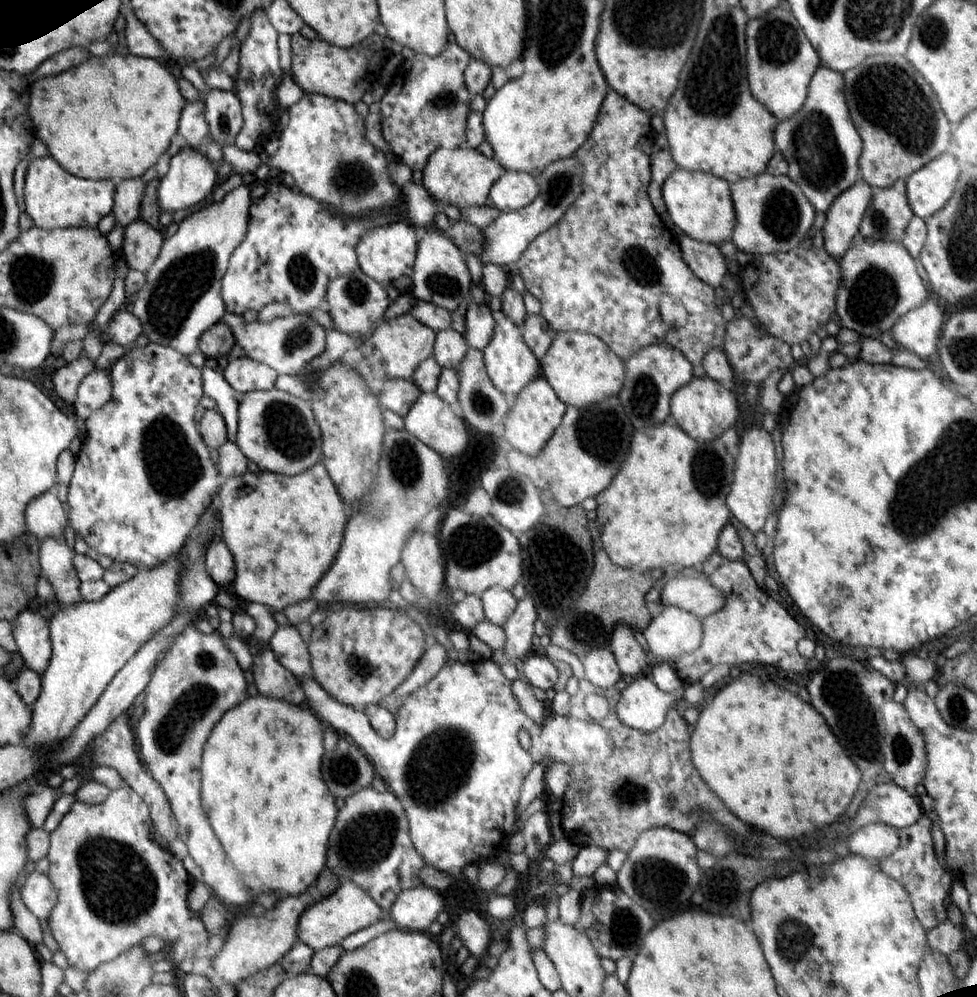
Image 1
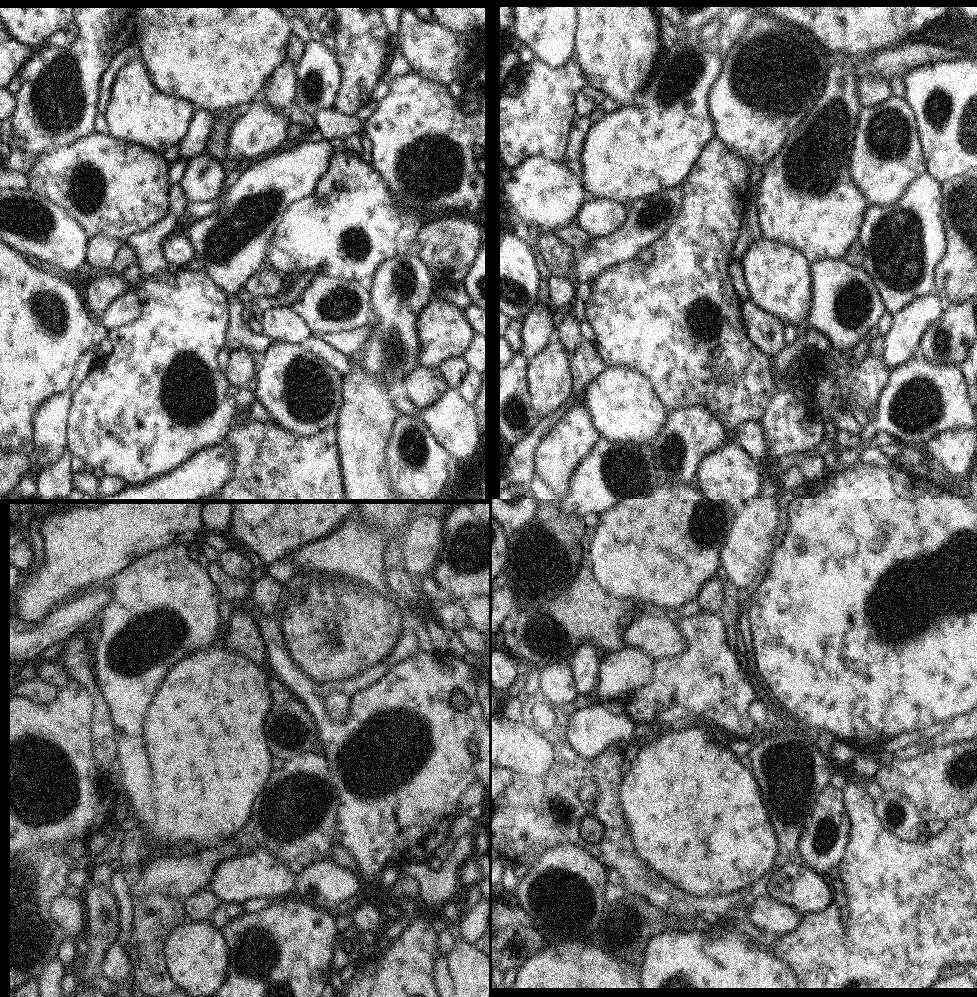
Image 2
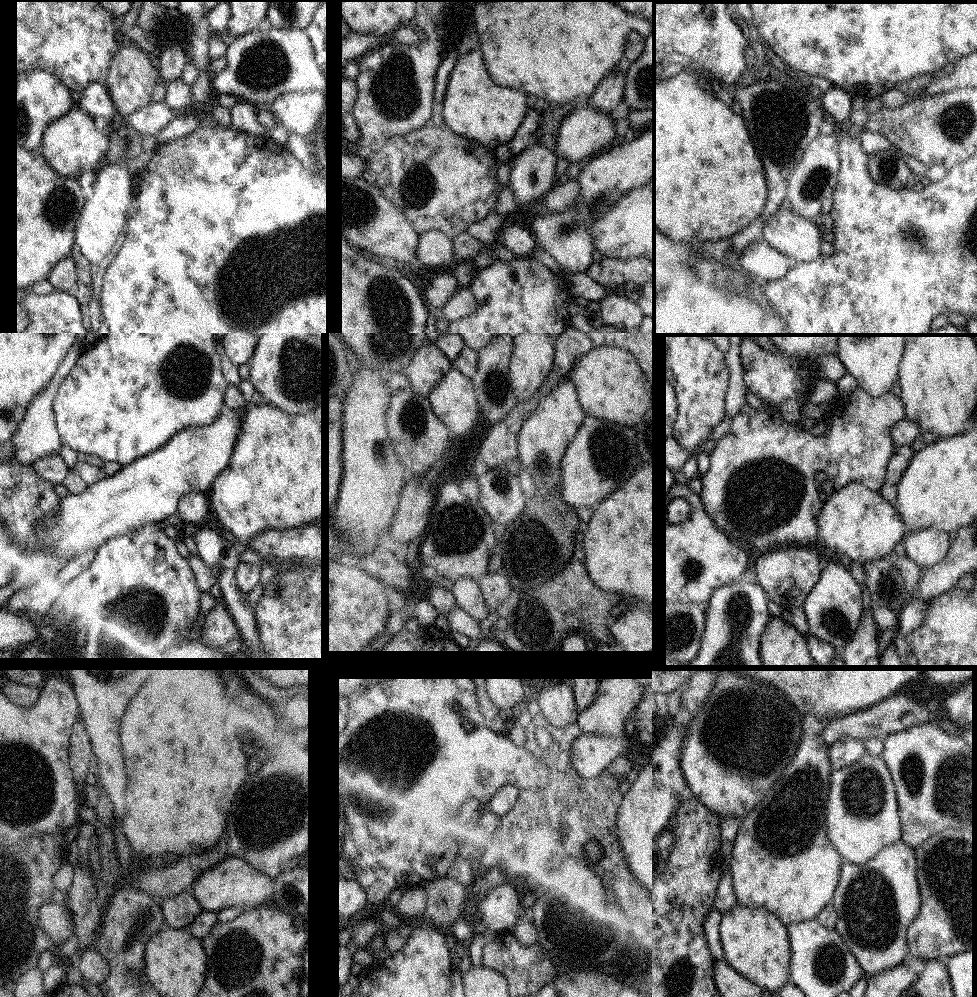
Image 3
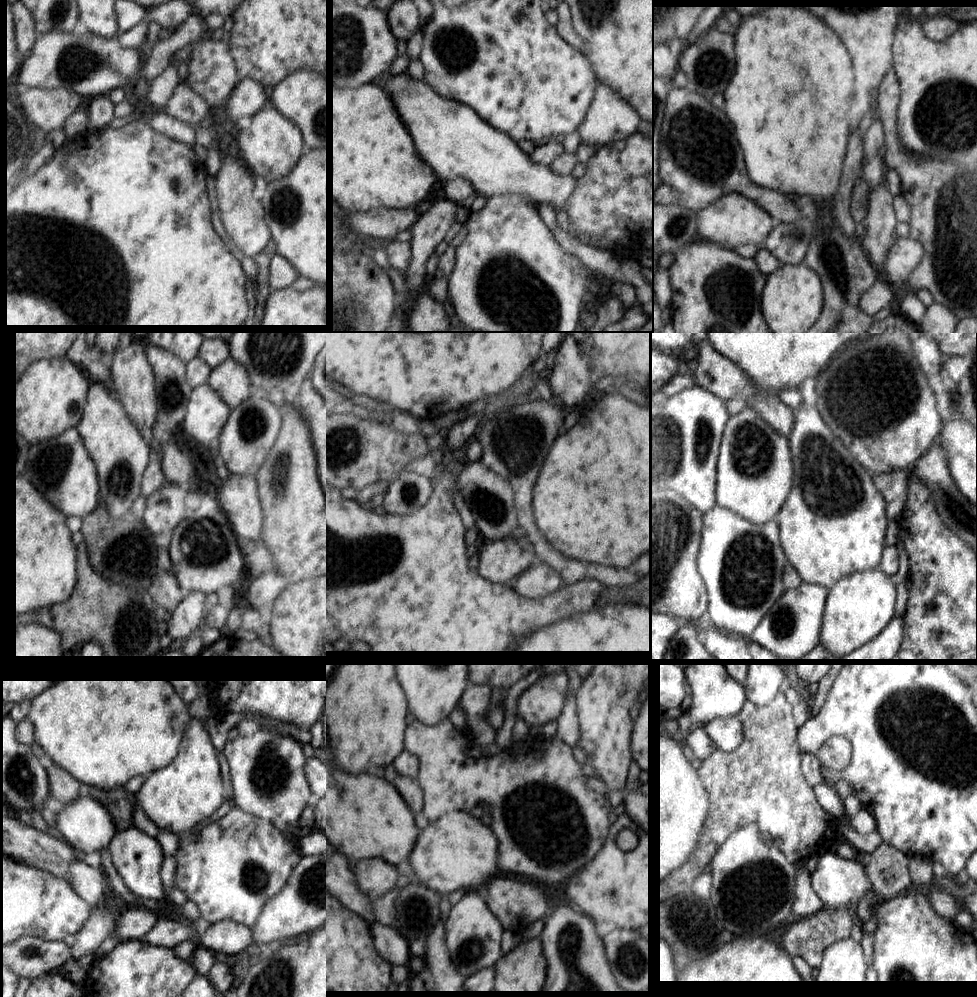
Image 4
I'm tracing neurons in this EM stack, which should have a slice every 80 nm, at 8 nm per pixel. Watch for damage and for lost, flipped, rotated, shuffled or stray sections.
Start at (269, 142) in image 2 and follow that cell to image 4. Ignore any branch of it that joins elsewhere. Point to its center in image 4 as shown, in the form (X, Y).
(86, 827)

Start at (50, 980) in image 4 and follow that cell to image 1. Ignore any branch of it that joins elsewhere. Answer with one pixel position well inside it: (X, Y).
(246, 376)

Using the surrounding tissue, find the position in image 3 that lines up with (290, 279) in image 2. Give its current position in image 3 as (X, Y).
(629, 270)

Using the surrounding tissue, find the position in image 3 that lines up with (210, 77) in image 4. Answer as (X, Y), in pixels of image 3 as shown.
(132, 82)

